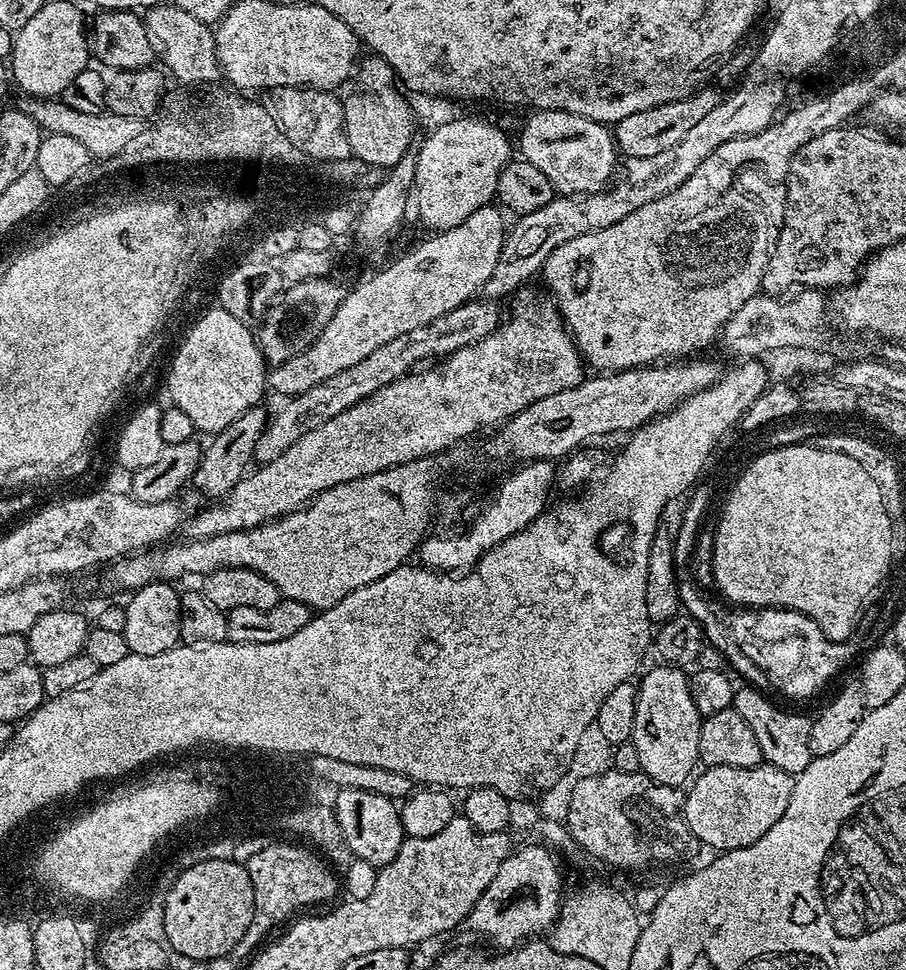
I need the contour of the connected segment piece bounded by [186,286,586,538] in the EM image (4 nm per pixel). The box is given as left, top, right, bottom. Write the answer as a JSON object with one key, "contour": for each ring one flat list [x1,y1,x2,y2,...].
{"contour":[[532,286,521,287,510,300,512,320,505,319,502,326,495,328,486,339,448,353,443,357,442,363,436,362,428,366,433,368,413,370,407,376,390,382,390,386,374,390,374,394,370,394,365,400,360,400,354,406,342,410,342,414,330,418,330,422,302,434,302,438,298,438,298,442,294,442,294,446,290,446,286,454,274,458,274,462,259,465,253,476,252,473,245,475,243,480,230,489,227,496,208,506,212,508,198,513,193,520,191,517,186,524,187,535,192,538,217,536,227,532,240,532,243,528,257,528,267,520,279,520,289,512,301,511,319,492,330,490,342,482,350,482,354,478,385,472,395,464,409,464,419,456,431,456,451,449,457,442,464,442,460,440,474,435,476,424,480,428,487,424,499,425,508,417,516,416,538,402,538,398,546,398,546,394,558,394,558,390,578,386,586,379,585,361,571,338,559,307,541,292,535,292]]}

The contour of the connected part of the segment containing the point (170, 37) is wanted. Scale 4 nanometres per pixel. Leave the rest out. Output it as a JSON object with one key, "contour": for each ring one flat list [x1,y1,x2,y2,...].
{"contour":[[163,3,147,9,143,21,157,49,164,50,163,67,182,80,183,85,206,86,221,79,222,69,217,58,215,31,209,25,186,13,181,7,166,6]]}

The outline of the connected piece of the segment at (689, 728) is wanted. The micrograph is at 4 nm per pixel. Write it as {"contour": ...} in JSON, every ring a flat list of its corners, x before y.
{"contour":[[675,666,659,667,652,668,644,677,639,677,630,743,634,750,638,750,640,772,648,775,647,779,651,783,676,790,679,789,679,784,687,785,693,779,700,764,698,734,702,717,698,706,694,706,685,669]]}

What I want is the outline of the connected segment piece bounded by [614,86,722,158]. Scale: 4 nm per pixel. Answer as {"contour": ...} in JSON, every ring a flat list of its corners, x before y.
{"contour":[[701,86,680,100,659,104,650,110,638,110,627,118,619,120,614,125,617,153,624,158,630,156,646,158,650,154,659,154,661,150,670,150,670,146,679,142,701,118,706,118,706,114,710,114,710,110,718,106,722,98,721,93,715,87,712,87,713,89,708,87]]}

